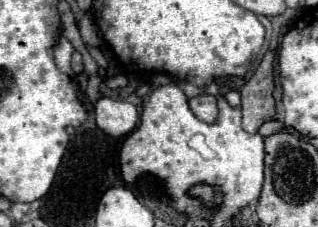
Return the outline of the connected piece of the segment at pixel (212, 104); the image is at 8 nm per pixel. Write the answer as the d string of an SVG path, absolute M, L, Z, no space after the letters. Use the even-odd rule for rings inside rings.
M202 94L202 96L190 98L188 102L190 102L190 110L196 114L198 120L212 124L218 118L218 98L216 96Z

